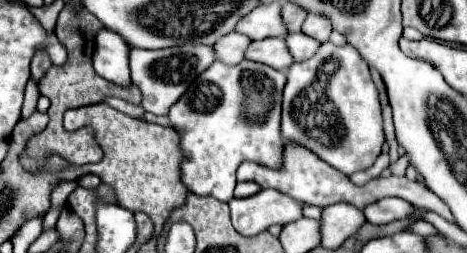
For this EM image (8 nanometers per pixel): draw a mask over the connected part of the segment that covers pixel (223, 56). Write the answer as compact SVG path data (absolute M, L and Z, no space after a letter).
M229 32L227 36L223 36L221 40L217 40L213 44L213 52L215 58L223 64L239 64L243 60L243 52L249 46L249 38L237 34L237 32Z

